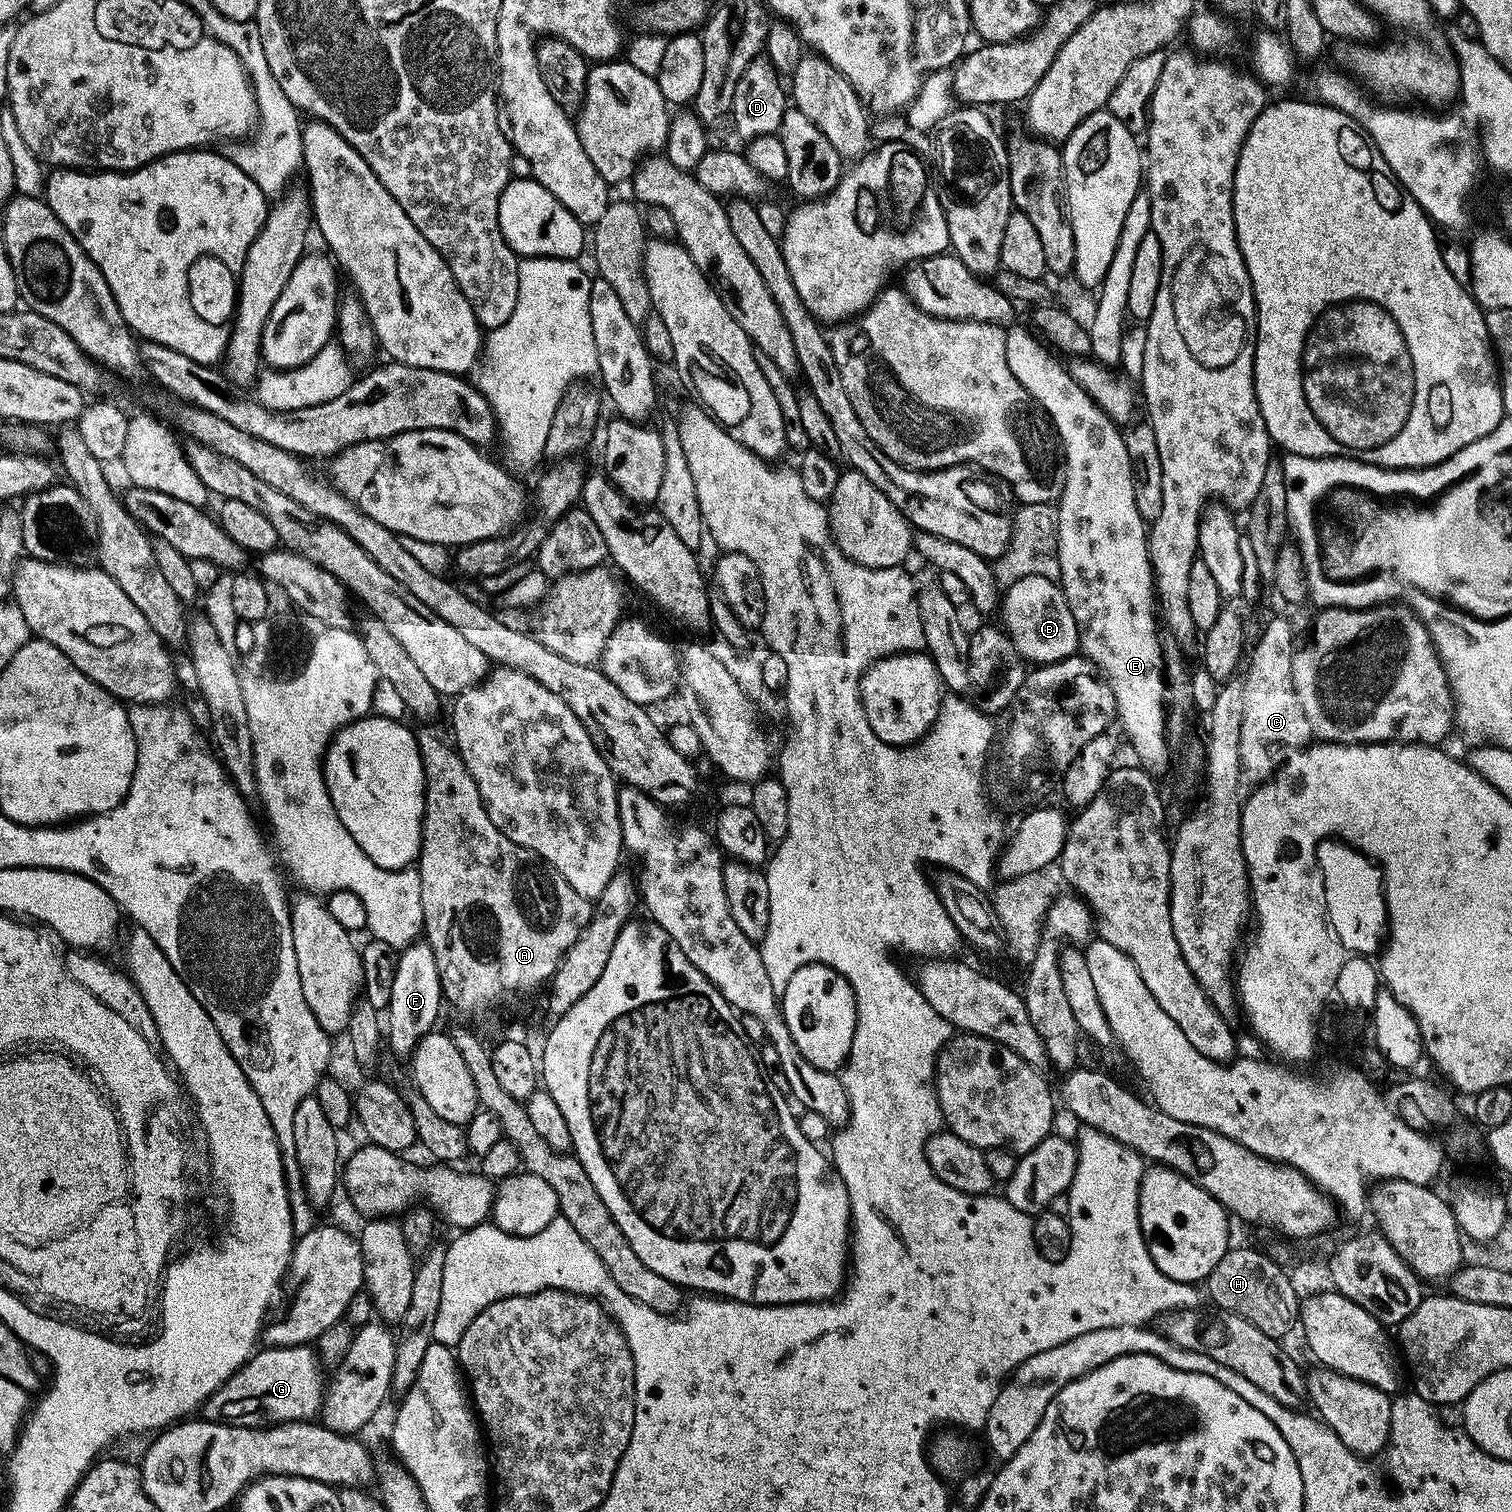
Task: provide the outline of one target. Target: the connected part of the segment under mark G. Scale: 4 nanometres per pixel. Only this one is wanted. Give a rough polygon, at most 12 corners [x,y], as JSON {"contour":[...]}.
{"contour":[[261,1347],[203,1419],[272,1428],[321,1415],[311,1347]]}

